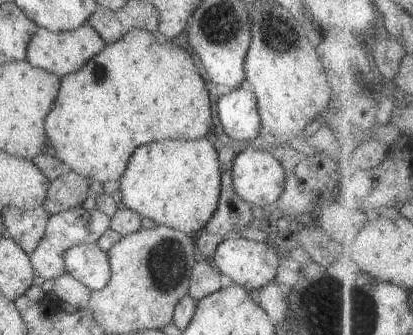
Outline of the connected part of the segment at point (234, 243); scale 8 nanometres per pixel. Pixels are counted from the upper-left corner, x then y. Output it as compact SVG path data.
M242 237L223 238L216 246L213 264L246 290L262 288L276 276L282 256L272 245Z

